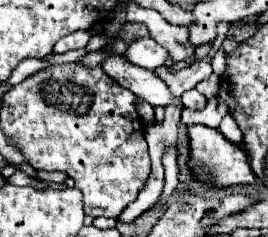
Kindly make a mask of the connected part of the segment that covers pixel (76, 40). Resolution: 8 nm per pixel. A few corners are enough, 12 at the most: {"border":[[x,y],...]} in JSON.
{"border":[[91,31],[75,33],[57,41],[55,53],[81,49]]}

